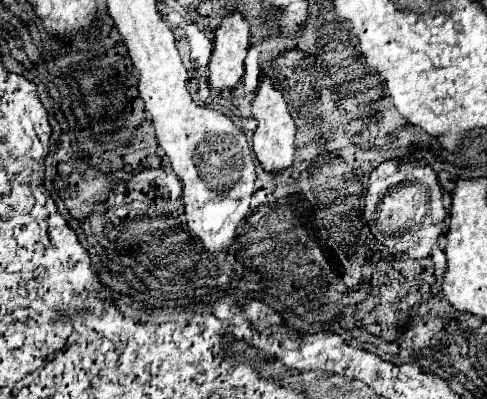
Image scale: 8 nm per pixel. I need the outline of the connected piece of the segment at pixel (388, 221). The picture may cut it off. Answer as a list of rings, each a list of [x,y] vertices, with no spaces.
[[[388,160],[374,168],[366,186],[366,222],[374,238],[386,248],[413,259],[430,256],[438,238],[446,230],[446,210],[440,192],[438,176],[426,162],[406,164]]]

